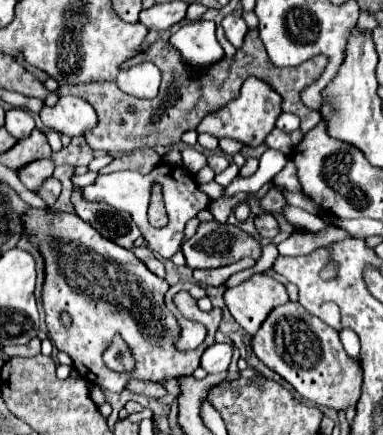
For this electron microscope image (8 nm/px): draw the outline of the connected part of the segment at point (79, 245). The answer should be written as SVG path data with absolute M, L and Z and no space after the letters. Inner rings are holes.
M30 209L24 219L24 233L40 249L46 261L42 303L50 337L58 351L72 357L74 369L82 377L100 385L104 391L118 393L126 387L128 379L152 379L162 383L168 379L190 377L194 373L200 365L200 355L214 343L214 333L222 317L220 309L208 313L208 337L202 343L202 351L178 351L174 349L174 343L180 337L180 323L164 305L164 295L170 285L148 271L132 251L104 239L78 215L50 215L48 209ZM106 299L134 299L134 307L130 307L130 311ZM64 311L72 319L70 327L64 327L60 321ZM114 335L120 335L134 355L136 367L128 373L116 373L102 365L102 349L112 343Z

